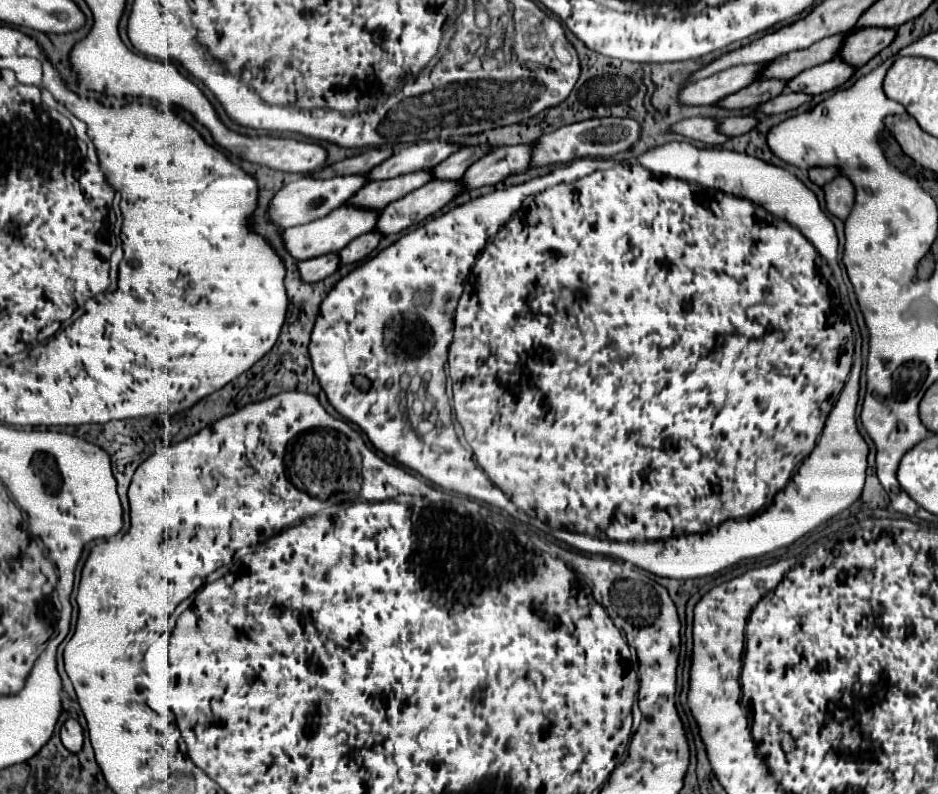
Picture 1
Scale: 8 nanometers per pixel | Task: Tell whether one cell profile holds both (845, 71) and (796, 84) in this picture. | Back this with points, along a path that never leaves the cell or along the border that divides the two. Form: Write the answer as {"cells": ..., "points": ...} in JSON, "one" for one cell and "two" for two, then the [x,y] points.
{"cells":"one","points":[[820,74]]}

